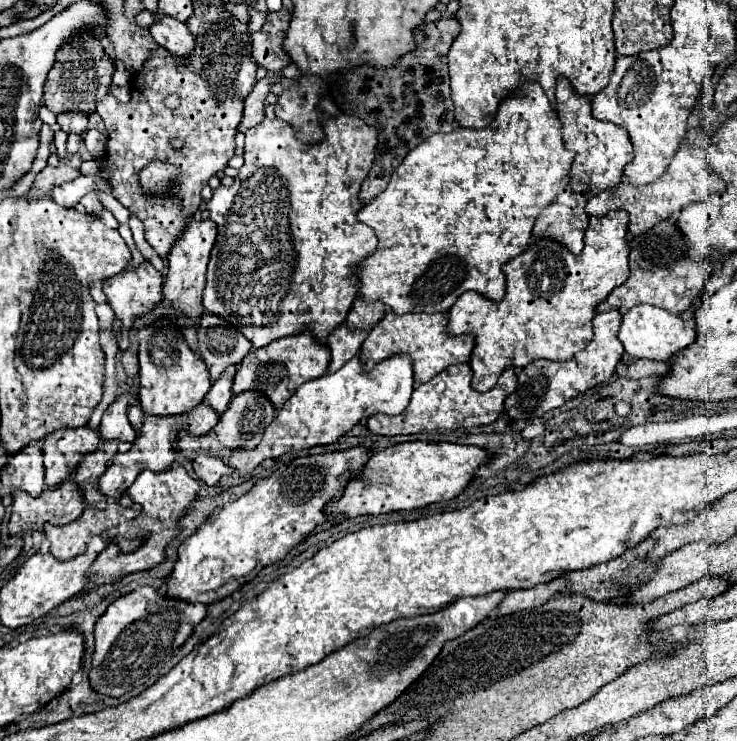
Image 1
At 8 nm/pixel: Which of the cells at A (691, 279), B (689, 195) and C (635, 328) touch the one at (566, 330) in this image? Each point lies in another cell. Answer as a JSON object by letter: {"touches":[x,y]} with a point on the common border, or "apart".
{"A":{"touches":[628,270]},"B":{"touches":[616,210]},"C":"apart"}

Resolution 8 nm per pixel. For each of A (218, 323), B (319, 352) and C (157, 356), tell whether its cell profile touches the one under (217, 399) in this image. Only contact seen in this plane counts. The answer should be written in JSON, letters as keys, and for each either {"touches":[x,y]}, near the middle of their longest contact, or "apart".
{"A":{"touches":[221,375]},"B":{"touches":[232,383]},"C":{"touches":[207,392]}}

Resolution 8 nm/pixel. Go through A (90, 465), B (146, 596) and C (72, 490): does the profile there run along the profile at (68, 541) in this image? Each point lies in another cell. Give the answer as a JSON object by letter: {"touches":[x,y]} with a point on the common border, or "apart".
{"A":{"touches":[97,508]},"B":"apart","C":{"touches":[64,524]}}

